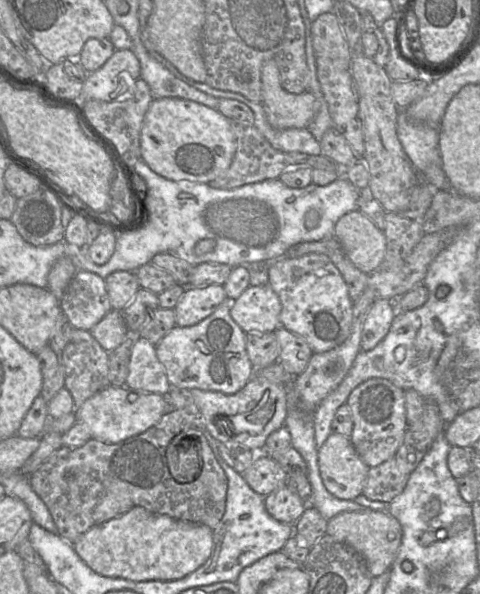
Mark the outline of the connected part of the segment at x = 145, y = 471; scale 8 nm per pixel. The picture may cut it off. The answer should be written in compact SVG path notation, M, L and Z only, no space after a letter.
M169 409L154 426L119 443L90 439L79 447L61 447L29 475L33 491L47 506L59 536L73 545L90 528L117 518L134 507L171 518L203 524L212 530L226 509L228 479L198 427L198 416Z

